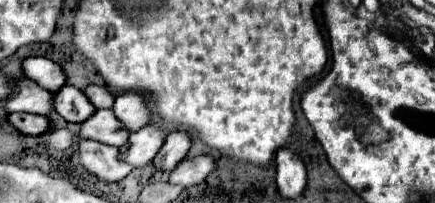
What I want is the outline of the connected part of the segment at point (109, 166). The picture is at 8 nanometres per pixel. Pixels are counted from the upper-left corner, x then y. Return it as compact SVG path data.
M80 141L78 153L82 167L102 181L120 181L132 171L130 165L118 161L118 147L102 145L98 141Z

